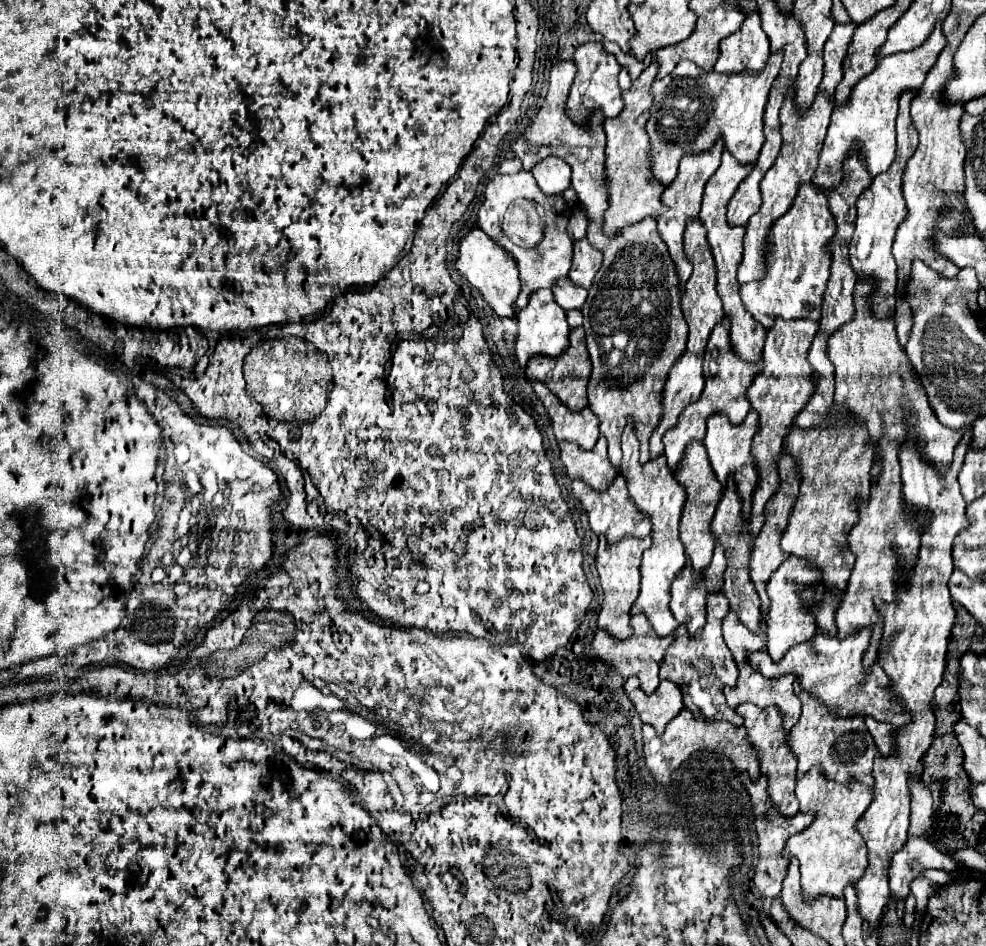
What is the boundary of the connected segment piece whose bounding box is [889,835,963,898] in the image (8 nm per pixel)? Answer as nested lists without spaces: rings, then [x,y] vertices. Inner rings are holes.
[[[909,836],[910,840],[905,846],[893,856],[891,868],[889,868],[889,882],[891,882],[891,892],[899,898],[907,898],[910,894],[911,882],[919,878],[921,871],[926,869],[941,869],[950,874],[962,874],[963,867],[954,859],[950,860],[946,866],[946,857],[939,853],[924,838]]]

